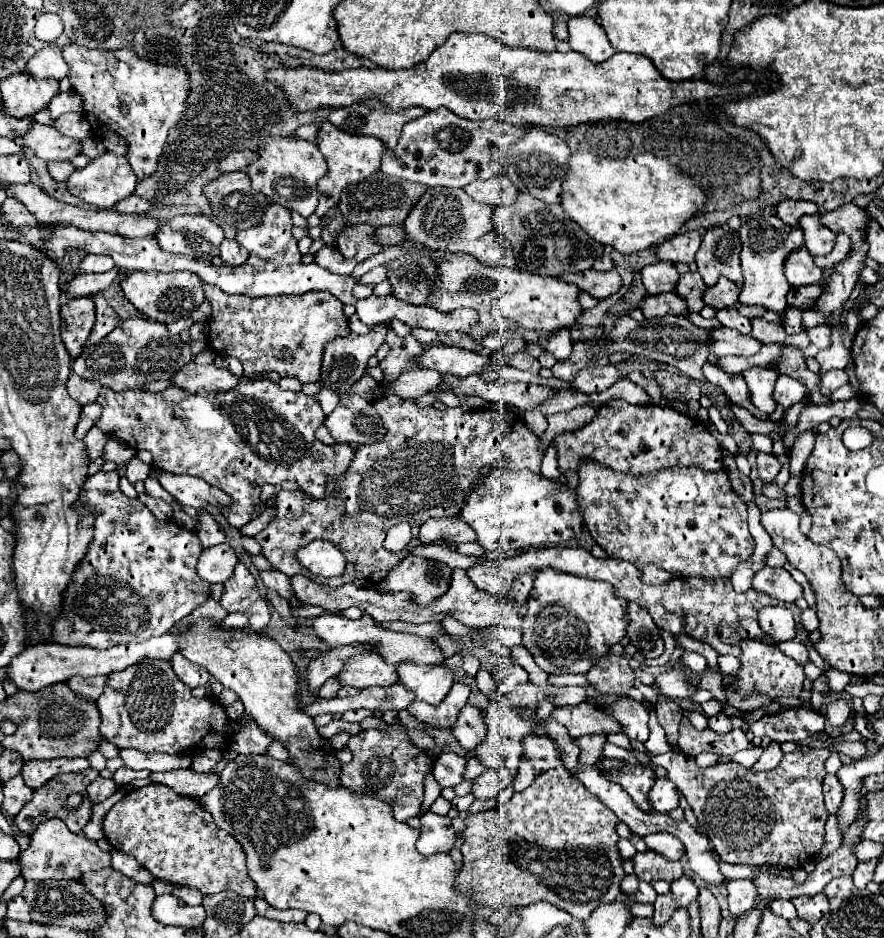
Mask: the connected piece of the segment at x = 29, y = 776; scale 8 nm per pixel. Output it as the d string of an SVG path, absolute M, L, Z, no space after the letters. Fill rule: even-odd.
M51 759L51 761L31 761L25 763L21 775L31 789L43 787L49 779L61 773L77 773L89 767L87 759Z

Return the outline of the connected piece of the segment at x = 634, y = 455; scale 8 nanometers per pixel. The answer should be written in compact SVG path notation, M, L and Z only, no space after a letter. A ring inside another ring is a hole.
M609 401L599 407L589 425L579 431L569 431L553 439L559 451L559 471L579 467L579 461L591 457L621 473L647 475L673 465L695 465L705 471L719 471L721 449L707 427L671 407L661 405L631 405L627 401Z

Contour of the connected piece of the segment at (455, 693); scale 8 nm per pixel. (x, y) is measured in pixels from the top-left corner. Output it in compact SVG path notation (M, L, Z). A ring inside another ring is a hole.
M455 683L449 695L439 705L429 705L425 701L413 701L407 711L421 723L427 723L439 729L451 729L457 721L459 711L467 703L467 697L469 697L469 687L463 683Z

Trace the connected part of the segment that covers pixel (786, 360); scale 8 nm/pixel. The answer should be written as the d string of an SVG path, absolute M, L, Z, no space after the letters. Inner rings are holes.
M783 345L781 347L781 359L773 365L769 365L767 369L777 371L781 375L789 375L801 383L805 383L807 393L819 385L819 377L815 373L811 373L805 365L803 359L803 349L801 347L793 347L793 345Z

